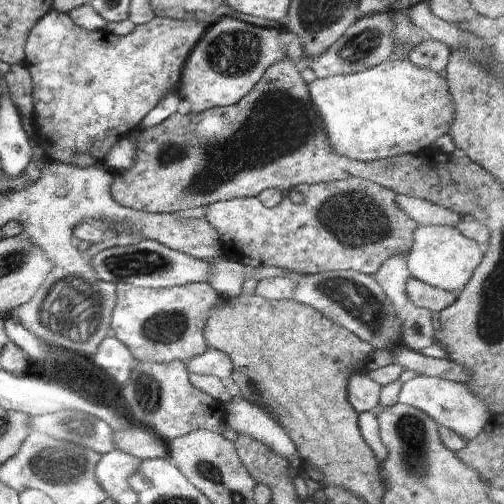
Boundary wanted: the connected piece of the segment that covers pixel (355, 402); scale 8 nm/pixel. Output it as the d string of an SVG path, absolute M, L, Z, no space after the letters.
M356 372L349 378L348 401L358 415L367 411L376 411L381 388L369 378L368 372Z

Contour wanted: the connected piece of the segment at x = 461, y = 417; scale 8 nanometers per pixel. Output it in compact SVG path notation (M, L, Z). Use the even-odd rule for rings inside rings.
M416 376L412 380L408 380L401 384L401 390L398 394L398 403L410 406L420 410L423 414L426 414L438 427L444 426L447 430L458 434L464 441L472 441L480 432L484 429L487 422L493 419L490 416L490 412L487 410L483 401L480 401L476 396L473 396L465 388L465 384L451 382L448 380Z

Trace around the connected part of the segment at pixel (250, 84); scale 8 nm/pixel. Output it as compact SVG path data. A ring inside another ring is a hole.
M220 18L218 22L212 23L206 28L206 32L200 37L185 60L179 79L180 90L186 101L190 102L191 112L201 113L209 108L238 104L258 84L258 80L264 76L264 72L272 64L289 58L286 46L281 43L280 32L281 30L278 28L258 28L257 25L252 26L252 24L240 22L236 18Z

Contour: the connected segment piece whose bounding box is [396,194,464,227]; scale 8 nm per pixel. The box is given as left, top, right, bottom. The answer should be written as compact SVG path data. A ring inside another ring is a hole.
M397 194L396 204L417 225L456 227L464 217L451 209L443 208L425 199L418 199L417 197L410 197L404 194Z

